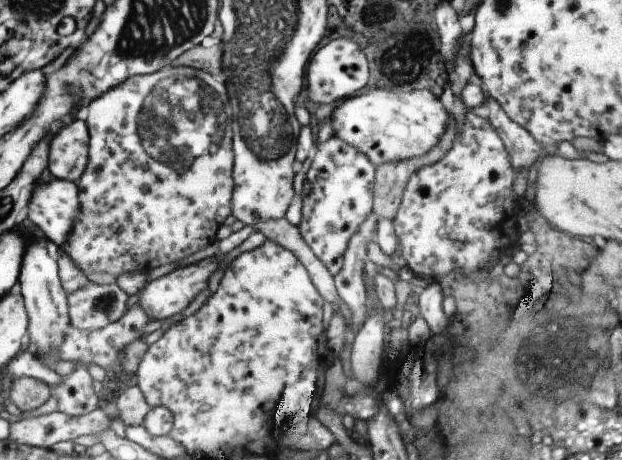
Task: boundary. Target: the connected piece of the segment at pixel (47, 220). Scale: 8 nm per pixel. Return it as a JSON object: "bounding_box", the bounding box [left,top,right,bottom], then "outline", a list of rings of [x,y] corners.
{"bounding_box":[27,178,80,249],"outline":[[[52,178],[50,182],[44,184],[41,179],[38,179],[28,202],[27,217],[44,231],[47,240],[54,242],[61,249],[66,245],[67,238],[74,228],[76,216],[80,212],[78,192],[77,183],[72,181]]]}

